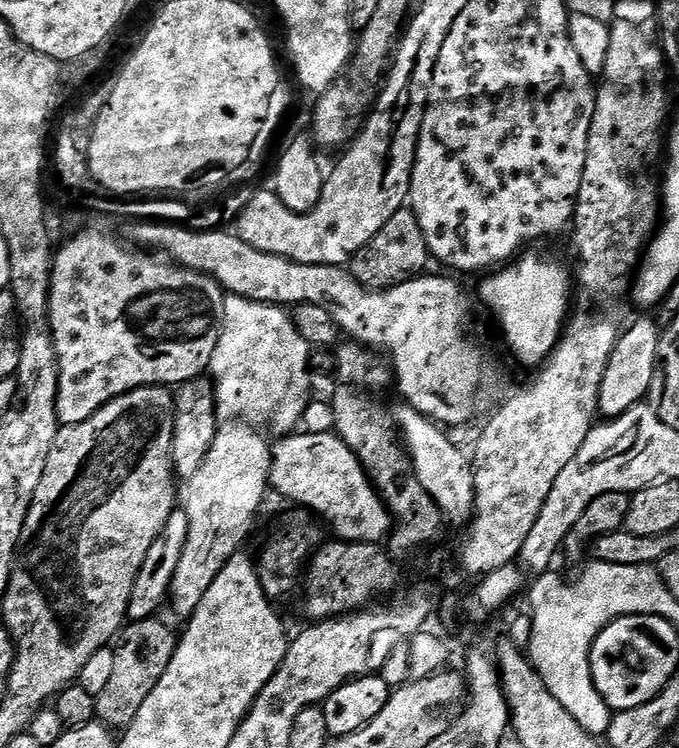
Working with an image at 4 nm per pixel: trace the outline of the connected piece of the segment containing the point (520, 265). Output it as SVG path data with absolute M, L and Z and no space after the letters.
M524 254L515 262L485 275L480 284L480 300L496 315L500 328L504 331L504 340L508 348L524 364L543 365L548 355L556 348L556 342L560 339L569 319L568 295L571 294L573 285L570 283L570 276L564 272L552 272L548 264Z

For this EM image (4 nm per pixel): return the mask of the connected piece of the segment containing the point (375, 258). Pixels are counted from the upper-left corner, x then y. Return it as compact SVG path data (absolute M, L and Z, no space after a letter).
M405 206L394 214L394 218L387 220L386 226L382 226L382 230L378 230L378 234L374 234L374 238L370 238L370 242L366 242L358 254L354 254L350 271L359 284L379 290L413 280L427 269L424 268L427 264L430 264L430 253L426 246L426 234L422 234L422 226L418 226L418 218L411 207Z

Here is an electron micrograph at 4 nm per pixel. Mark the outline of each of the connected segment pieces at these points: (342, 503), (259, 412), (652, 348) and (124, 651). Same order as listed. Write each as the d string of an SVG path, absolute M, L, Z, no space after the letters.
M300 430L277 440L280 441L272 444L272 465L268 475L273 493L293 500L293 505L307 508L313 517L327 525L337 541L349 544L387 541L392 530L392 515L354 450L350 450L335 431L314 434Z
M225 295L224 318L210 369L210 379L216 389L217 417L224 422L247 422L253 426L269 424L274 431L280 432L276 434L291 433L303 421L304 412L313 395L312 376L308 373L308 352L310 346L302 334L298 334L292 325L291 315L283 307L259 304L257 300L247 300L241 296Z
M636 320L628 329L616 337L614 354L606 364L606 374L602 374L602 387L598 390L597 413L604 418L615 418L626 414L636 404L649 399L652 383L657 378L656 359L662 335L661 325L652 320Z
M154 615L149 620L131 621L115 641L114 671L106 681L102 694L96 696L96 720L109 730L123 730L131 726L134 718L138 718L138 710L142 710L142 702L150 698L150 690L158 686L162 674L166 674L166 666L170 666L170 658L174 658L177 629L175 632L160 619L159 615Z

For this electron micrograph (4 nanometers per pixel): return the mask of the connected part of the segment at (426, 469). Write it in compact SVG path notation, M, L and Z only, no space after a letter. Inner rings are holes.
M411 406L396 408L394 415L396 423L402 429L402 439L405 448L408 450L408 457L412 460L414 474L418 474L418 482L422 482L422 487L426 489L426 494L440 507L440 512L449 525L467 525L471 520L473 512L476 510L476 491L474 490L474 470L469 453L464 453L450 437L447 436L445 429L441 425L431 421L427 416L417 412Z

